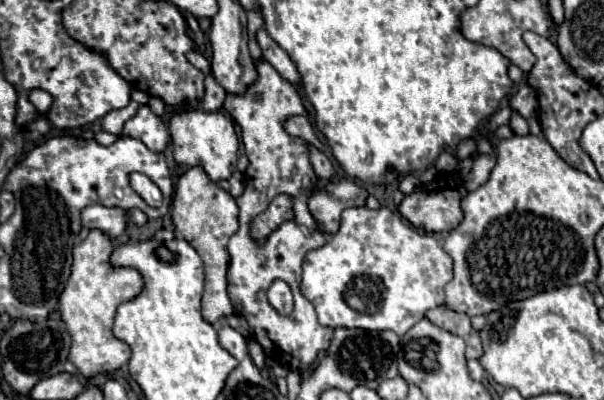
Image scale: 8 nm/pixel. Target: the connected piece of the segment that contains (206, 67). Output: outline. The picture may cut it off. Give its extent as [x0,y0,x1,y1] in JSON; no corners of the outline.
[188,51,212,75]

